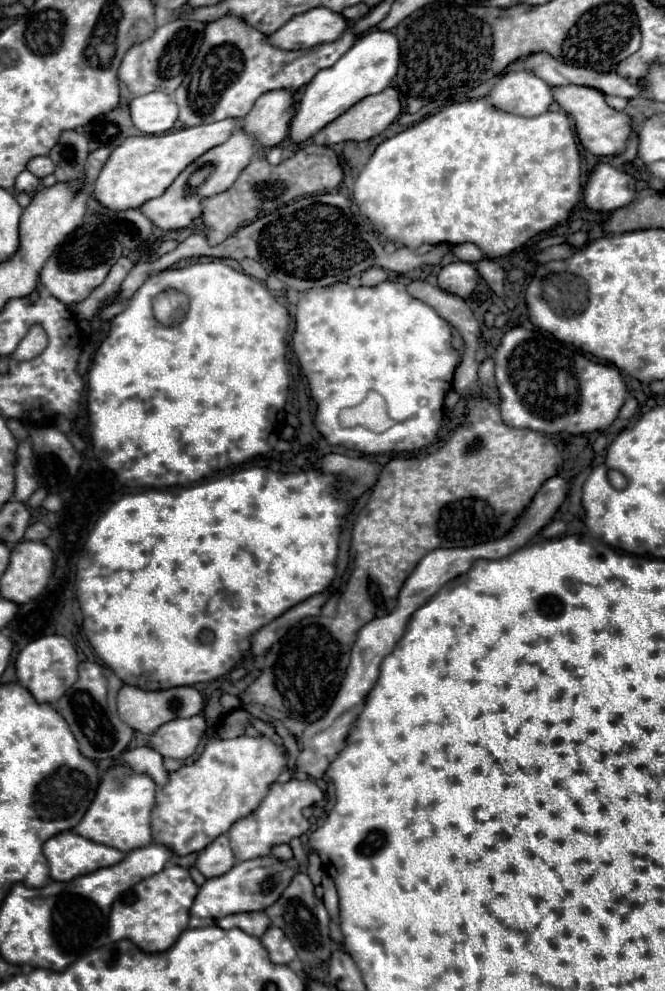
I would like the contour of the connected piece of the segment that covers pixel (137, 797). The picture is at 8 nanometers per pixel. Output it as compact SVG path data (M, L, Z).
M113 763L101 777L93 805L89 805L85 817L75 827L85 839L115 847L123 853L129 853L137 847L151 843L151 809L155 805L155 781L149 775L129 769L125 763Z

